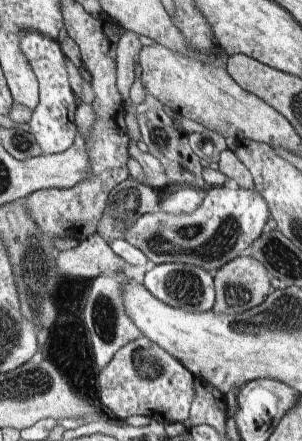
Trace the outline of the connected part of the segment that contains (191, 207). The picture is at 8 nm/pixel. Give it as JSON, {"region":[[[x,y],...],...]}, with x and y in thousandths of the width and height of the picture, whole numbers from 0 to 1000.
{"region":[[[623,422],[570,424],[536,438],[520,476],[576,488],[636,483],[679,449],[682,431]]]}

